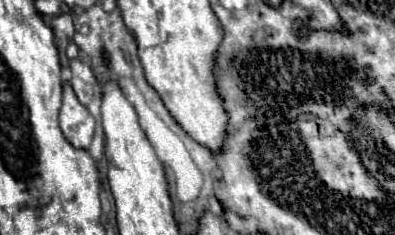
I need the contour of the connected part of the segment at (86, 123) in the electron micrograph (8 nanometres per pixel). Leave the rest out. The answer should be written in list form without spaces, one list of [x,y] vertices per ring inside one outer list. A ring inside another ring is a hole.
[[[64,86],[64,98],[60,108],[60,128],[64,132],[64,138],[74,148],[90,148],[92,136],[94,136],[94,116],[88,112],[86,106],[82,106],[70,86]]]

